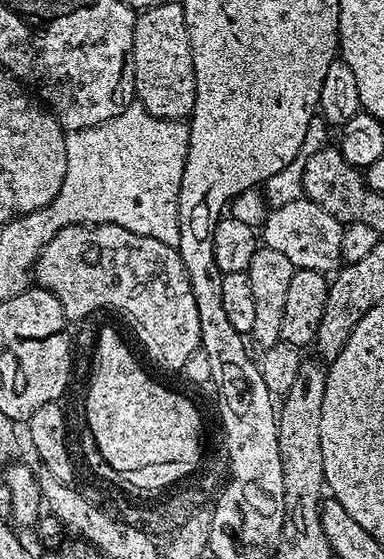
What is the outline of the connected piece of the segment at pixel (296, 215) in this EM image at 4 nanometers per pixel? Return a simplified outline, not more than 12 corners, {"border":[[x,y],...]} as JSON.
{"border":[[309,199],[271,208],[263,246],[301,271],[341,266],[342,224]]}

